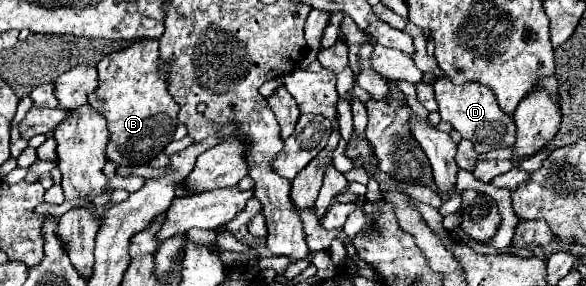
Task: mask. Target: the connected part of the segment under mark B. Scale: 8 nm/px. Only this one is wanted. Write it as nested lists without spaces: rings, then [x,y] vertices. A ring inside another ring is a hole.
[[[140,40],[120,52],[112,52],[98,62],[98,88],[88,96],[88,104],[100,112],[110,130],[106,148],[108,160],[118,166],[148,164],[172,140],[178,126],[178,106],[166,90],[166,80],[158,72],[158,40]]]

